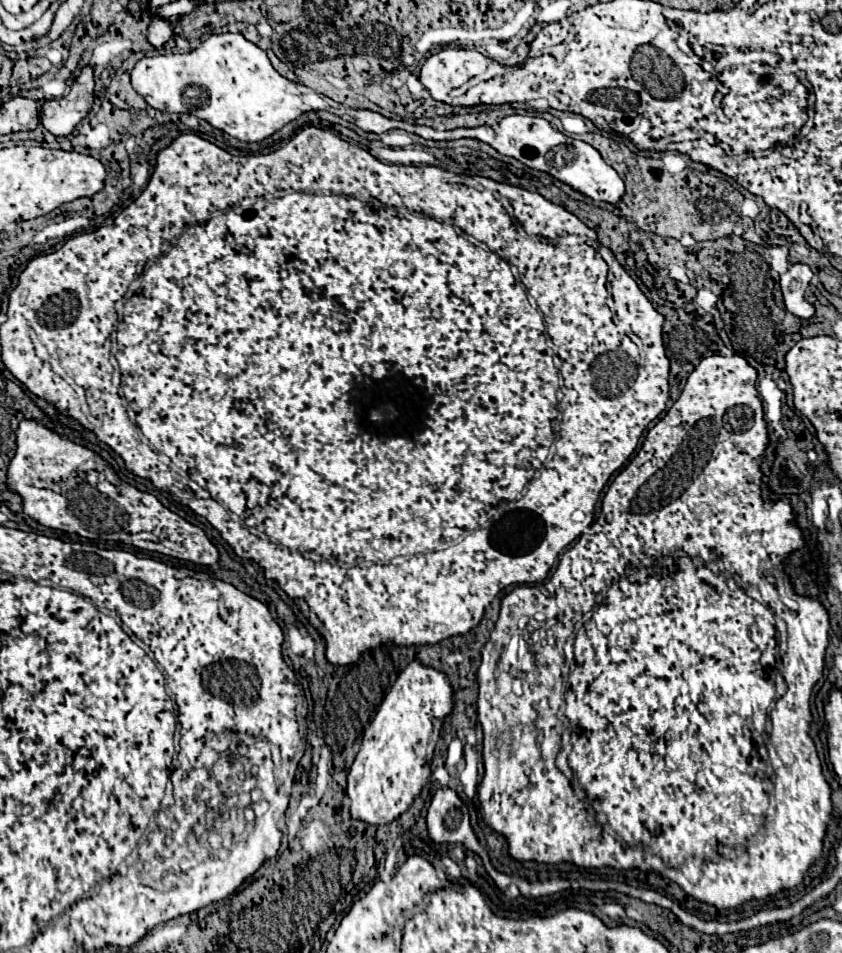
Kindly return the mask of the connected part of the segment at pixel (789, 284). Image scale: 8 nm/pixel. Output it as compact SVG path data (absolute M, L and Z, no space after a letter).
M794 263L780 277L780 287L782 287L786 309L802 319L808 319L814 315L814 307L804 301L804 291L808 289L812 277L814 277L814 273L804 263Z

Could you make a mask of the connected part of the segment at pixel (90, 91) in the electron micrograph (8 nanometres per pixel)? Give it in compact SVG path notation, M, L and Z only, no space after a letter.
M85 66L72 83L68 95L44 101L40 121L56 137L70 135L72 129L88 115L92 103L94 103L94 75L92 68Z

